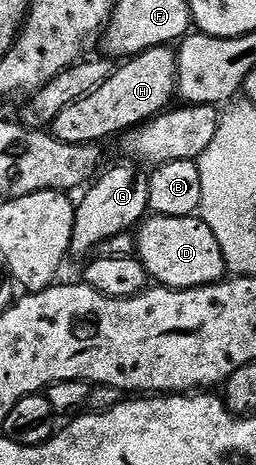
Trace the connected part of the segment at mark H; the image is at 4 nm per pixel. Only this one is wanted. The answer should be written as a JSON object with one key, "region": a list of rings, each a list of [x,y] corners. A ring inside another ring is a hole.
{"region":[[[171,45],[146,49],[144,53],[124,60],[120,65],[123,66],[112,71],[109,79],[101,83],[101,87],[77,103],[65,107],[65,111],[57,115],[49,129],[58,141],[70,145],[103,143],[106,137],[111,137],[114,133],[126,134],[151,118],[158,117],[172,104],[171,100],[176,100],[179,58]]]}

